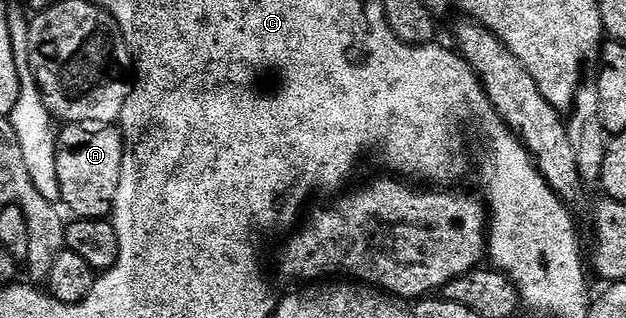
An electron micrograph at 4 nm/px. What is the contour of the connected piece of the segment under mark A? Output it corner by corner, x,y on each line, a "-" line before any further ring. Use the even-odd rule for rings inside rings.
80,121
67,123
58,131
55,159
60,203
66,211
71,211
74,219
105,219
113,212
116,193
120,189
120,169
124,165
125,152
126,140
122,138
121,130
113,123

